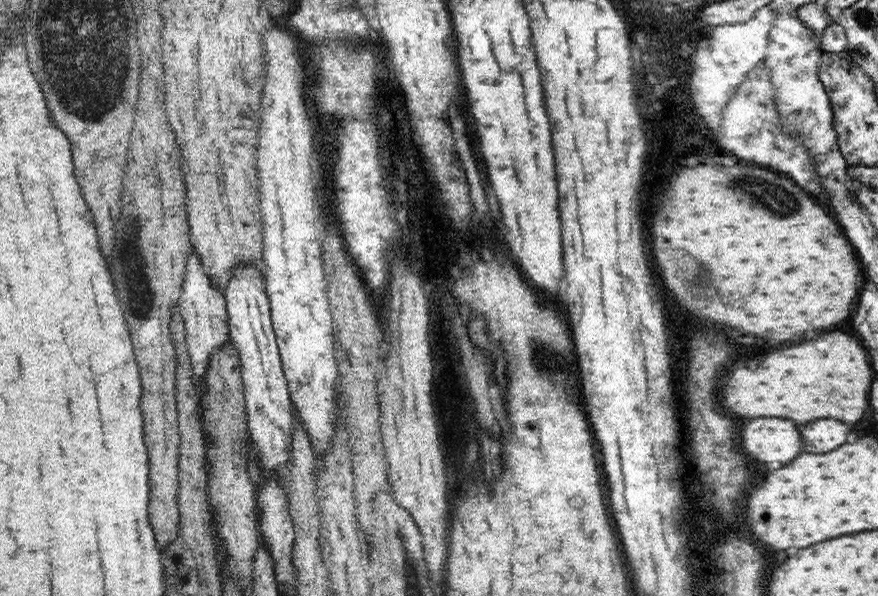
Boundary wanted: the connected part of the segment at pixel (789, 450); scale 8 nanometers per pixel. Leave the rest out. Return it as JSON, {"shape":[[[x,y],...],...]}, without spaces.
{"shape":[[[756,418],[750,420],[746,424],[746,430],[742,430],[740,436],[744,437],[746,449],[750,450],[750,454],[758,457],[762,462],[792,462],[796,460],[800,454],[804,454],[804,446],[806,446],[806,438],[804,438],[804,426],[792,418]]]}

